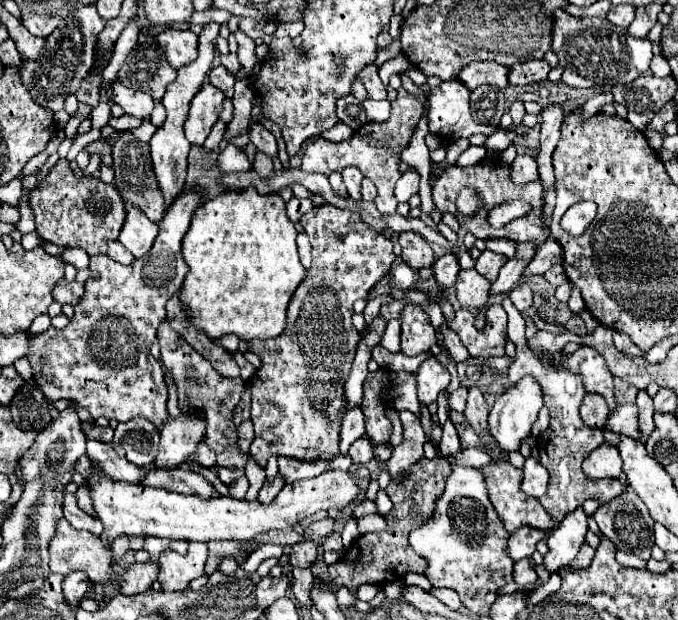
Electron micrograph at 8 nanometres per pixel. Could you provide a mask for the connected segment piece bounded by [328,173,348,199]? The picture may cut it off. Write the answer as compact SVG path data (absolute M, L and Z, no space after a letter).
M332 173L330 177L330 185L332 185L332 191L338 195L338 197L348 197L348 193L346 193L346 187L344 187L344 181L342 181L342 175L340 173Z

